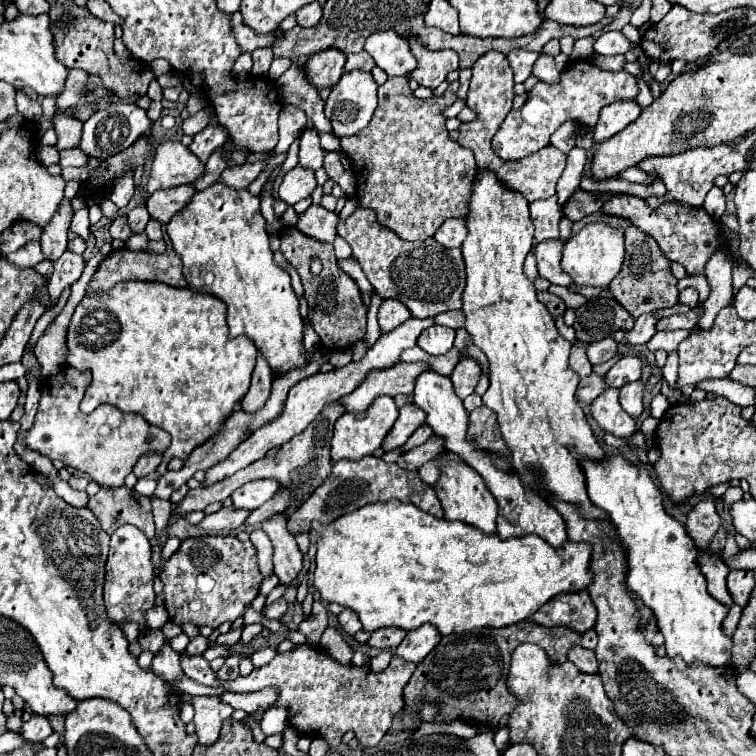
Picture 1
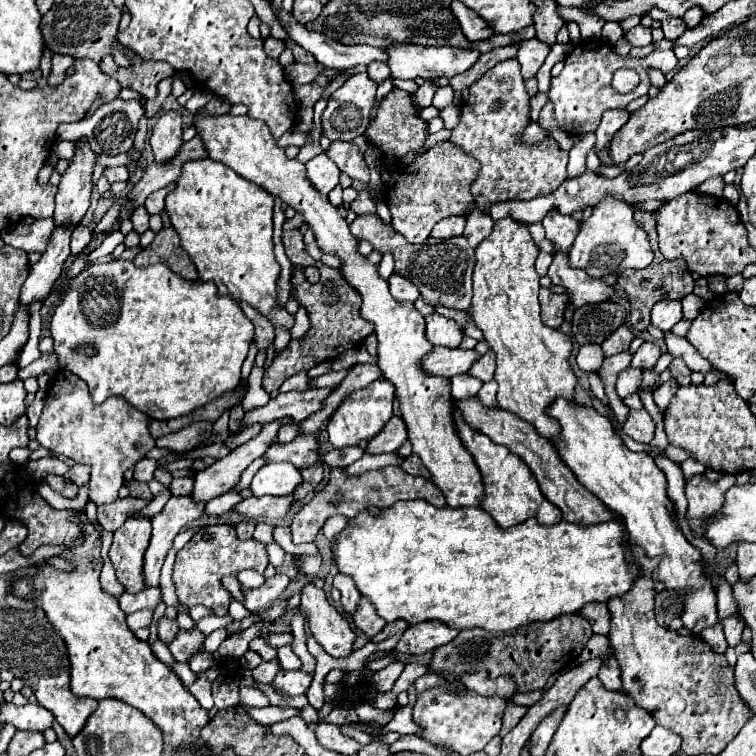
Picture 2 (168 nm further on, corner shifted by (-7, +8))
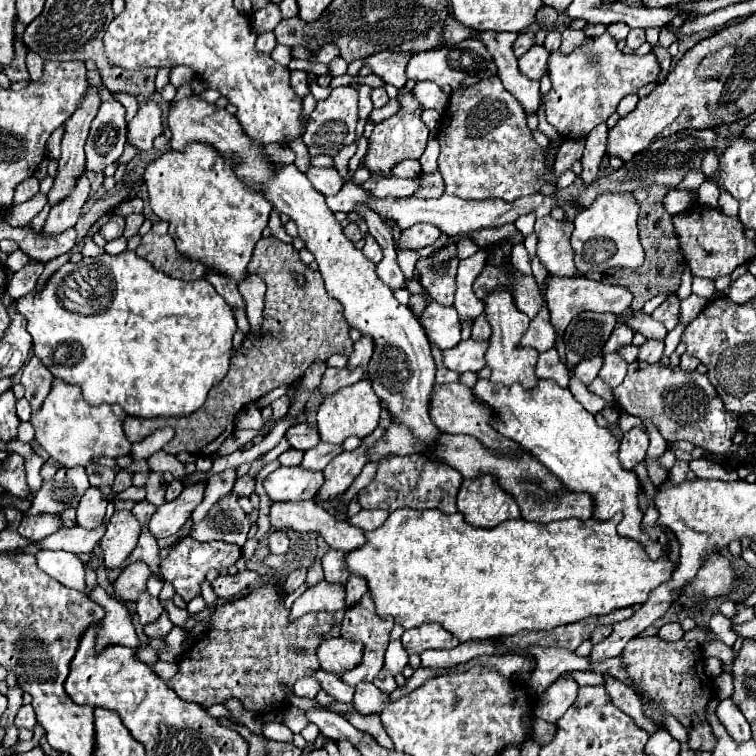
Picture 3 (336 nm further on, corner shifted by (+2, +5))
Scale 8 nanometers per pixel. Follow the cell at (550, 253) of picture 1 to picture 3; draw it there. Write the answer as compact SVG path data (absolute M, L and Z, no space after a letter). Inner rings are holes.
M548 274L544 296L546 296L546 306L550 310L550 322L552 322L558 338L564 336L564 330L570 324L570 320L576 314L584 312L584 310L620 314L632 302L632 294L628 290L624 290L622 286L612 286L612 284L596 282L596 280L590 280L590 278L584 278L584 276L578 276L578 278L556 278L554 274Z

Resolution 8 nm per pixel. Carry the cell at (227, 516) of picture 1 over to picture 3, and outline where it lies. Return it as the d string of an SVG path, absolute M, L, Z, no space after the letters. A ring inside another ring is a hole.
M314 500L302 502L272 502L270 504L270 524L276 530L298 530L298 532L320 532L330 548L350 552L360 548L364 532L350 526L346 520L336 520L328 510L324 510Z

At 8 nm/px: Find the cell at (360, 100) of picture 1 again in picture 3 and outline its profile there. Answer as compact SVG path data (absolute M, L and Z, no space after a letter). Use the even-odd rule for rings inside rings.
M340 86L334 88L332 94L318 102L314 112L310 114L310 120L306 124L304 142L312 156L316 154L328 154L334 156L340 146L354 144L356 140L356 122L358 122L358 92L352 86Z

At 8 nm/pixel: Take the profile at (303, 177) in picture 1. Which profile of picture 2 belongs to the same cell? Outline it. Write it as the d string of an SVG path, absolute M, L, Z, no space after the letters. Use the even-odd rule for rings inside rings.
M325 153L307 161L307 177L313 183L313 187L319 189L323 195L329 195L329 191L339 185L339 175L339 167Z

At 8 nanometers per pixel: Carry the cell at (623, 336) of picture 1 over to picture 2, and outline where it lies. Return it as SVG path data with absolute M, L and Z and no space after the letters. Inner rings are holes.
M663 299L661 303L655 303L651 311L651 323L657 325L661 331L671 331L671 327L681 319L683 319L681 301Z

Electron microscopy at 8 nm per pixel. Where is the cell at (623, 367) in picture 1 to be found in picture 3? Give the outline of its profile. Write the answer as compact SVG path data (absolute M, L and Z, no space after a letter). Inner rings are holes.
M646 340L638 350L638 360L648 362L648 364L656 364L662 358L662 350L664 350L664 342Z

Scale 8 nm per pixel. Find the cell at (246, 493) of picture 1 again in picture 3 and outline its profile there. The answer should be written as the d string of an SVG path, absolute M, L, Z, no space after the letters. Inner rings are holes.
M300 466L278 468L278 470L270 472L266 476L266 480L262 482L262 486L272 502L310 500L318 494L322 484L324 484L322 472L302 470Z

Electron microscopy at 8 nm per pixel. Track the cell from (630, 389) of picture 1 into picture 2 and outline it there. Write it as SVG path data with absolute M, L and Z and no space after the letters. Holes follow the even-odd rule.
M627 367L619 373L617 377L617 395L621 399L625 399L627 395L635 393L637 387L641 385L641 369L635 369L635 367Z

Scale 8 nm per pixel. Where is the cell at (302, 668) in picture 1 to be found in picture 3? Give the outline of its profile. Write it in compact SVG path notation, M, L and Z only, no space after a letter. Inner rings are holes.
M164 612L164 614L160 616L160 620L156 620L154 624L144 626L144 634L146 634L148 638L160 638L160 640L164 640L172 628L174 628L174 624L170 622L168 614Z

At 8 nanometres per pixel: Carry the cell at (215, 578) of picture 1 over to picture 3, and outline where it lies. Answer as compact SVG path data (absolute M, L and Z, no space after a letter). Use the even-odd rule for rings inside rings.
M186 536L172 548L168 558L162 560L162 578L164 578L164 582L174 586L176 594L182 596L184 602L190 602L192 598L202 594L200 586L202 586L208 570L214 568L214 570L226 574L228 568L234 566L240 556L242 556L242 548L236 544L228 544L228 542L220 542L220 540L218 542L216 540L214 542L198 542L190 536Z

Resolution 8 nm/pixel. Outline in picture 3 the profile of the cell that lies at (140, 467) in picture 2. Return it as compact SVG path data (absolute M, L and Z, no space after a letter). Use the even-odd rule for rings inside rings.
M120 470L120 472L116 474L116 480L114 480L114 484L112 484L112 490L114 490L114 492L122 492L122 490L126 490L128 486L132 486L132 478L134 478L132 472L128 472L128 470Z

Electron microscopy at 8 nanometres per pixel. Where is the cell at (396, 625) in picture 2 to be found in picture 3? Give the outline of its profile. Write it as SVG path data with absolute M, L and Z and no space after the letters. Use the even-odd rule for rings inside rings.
M364 594L360 598L360 602L356 606L352 606L350 610L346 610L346 616L342 620L342 636L346 640L356 640L356 642L362 642L364 644L364 658L362 658L362 664L350 672L346 672L342 676L342 682L348 684L348 686L356 686L360 682L372 682L374 676L382 670L382 664L384 664L384 652L386 652L386 646L390 642L390 630L392 630L394 622L392 618L380 618L374 610L374 602L370 598L370 594Z

